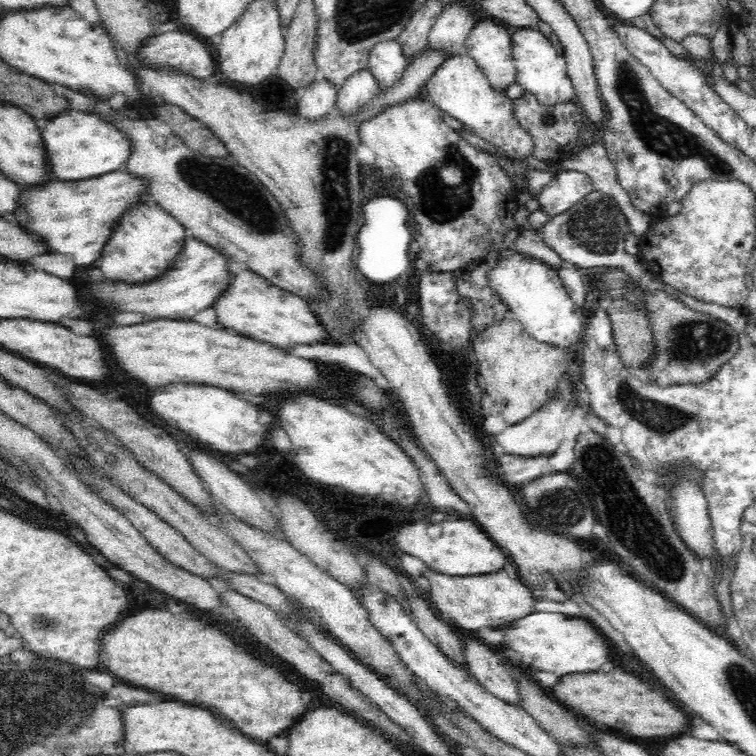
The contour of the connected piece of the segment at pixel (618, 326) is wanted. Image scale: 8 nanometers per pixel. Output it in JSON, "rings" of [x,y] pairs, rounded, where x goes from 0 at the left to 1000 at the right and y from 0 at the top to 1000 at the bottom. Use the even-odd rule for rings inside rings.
{"rings":[[[807,396],[804,410],[816,467],[828,485],[849,488],[868,468],[868,446],[856,421],[841,402],[828,396]]]}

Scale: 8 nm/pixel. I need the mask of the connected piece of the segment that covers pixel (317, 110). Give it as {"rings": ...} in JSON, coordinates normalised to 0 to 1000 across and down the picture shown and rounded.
{"rings":[[[427,102],[417,104],[414,111],[402,116],[402,124],[393,136],[397,152],[410,157],[422,157],[429,149],[443,142],[447,118]]]}

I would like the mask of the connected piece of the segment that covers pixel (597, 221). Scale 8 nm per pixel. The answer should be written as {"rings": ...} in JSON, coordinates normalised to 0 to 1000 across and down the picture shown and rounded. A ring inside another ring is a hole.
{"rings":[[[786,250],[772,262],[769,262],[759,272],[729,287],[722,296],[712,304],[709,310],[714,310],[717,317],[735,336],[739,336],[749,348],[761,349],[769,356],[783,354],[784,352],[800,352],[807,357],[820,354],[832,362],[836,368],[845,372],[849,381],[860,384],[876,384],[884,390],[892,392],[893,396],[901,398],[917,410],[935,414],[942,419],[950,421],[962,429],[966,429],[976,442],[984,439],[988,418],[985,411],[975,407],[960,407],[960,405],[950,405],[942,399],[929,399],[917,392],[902,385],[889,381],[886,376],[881,376],[874,369],[854,354],[854,349],[844,337],[835,339],[825,331],[828,310],[832,307],[831,292],[827,283],[821,279],[821,274],[812,262]]]}

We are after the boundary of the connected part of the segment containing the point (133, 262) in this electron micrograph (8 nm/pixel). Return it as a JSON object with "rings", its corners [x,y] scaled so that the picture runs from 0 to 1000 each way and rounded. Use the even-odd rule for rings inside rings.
{"rings":[[[196,263],[169,278],[153,300],[135,329],[130,354],[140,368],[164,370],[169,376],[197,376],[198,372],[212,370],[212,365],[228,356],[250,311],[234,290]]]}

